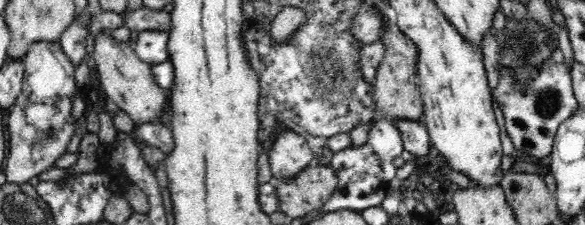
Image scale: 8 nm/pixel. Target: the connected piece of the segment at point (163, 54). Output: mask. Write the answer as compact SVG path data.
M145 30L138 33L132 47L138 57L152 66L170 61L168 42L169 32Z

